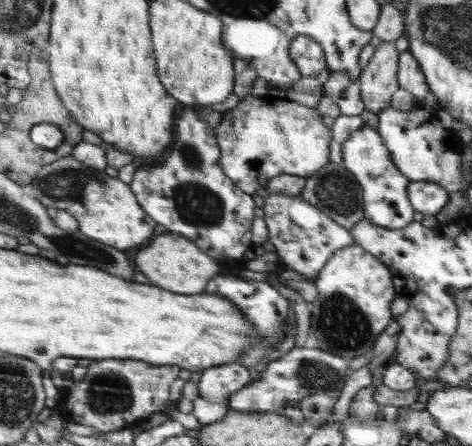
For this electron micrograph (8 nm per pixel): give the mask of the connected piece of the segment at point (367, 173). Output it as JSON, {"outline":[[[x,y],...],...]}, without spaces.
{"outline":[[[367,125],[356,131],[341,147],[342,165],[352,172],[363,189],[365,220],[388,229],[404,229],[414,221],[416,208],[408,199],[411,180],[402,175],[392,162],[392,154],[384,145],[378,131]]]}

